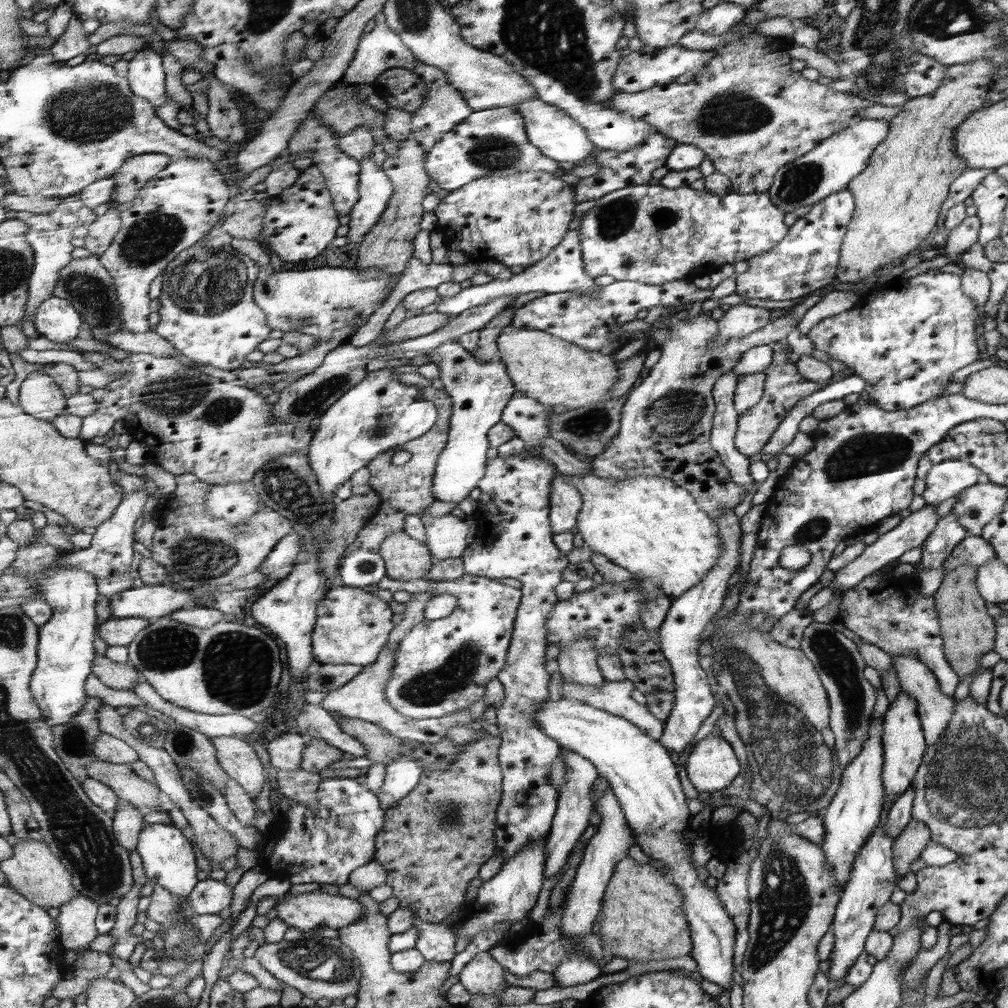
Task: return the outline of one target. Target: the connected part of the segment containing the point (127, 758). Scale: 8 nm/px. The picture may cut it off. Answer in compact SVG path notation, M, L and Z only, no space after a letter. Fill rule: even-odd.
M100 733L94 741L93 752L97 759L112 764L132 765L139 760L139 754L126 742L108 733Z

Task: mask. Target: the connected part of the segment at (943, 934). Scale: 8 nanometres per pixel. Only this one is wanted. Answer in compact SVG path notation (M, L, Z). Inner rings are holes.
M944 921L937 926L938 942L928 950L920 950L920 953L905 968L905 976L903 976L903 989L906 987L915 987L926 978L931 968L936 965L949 950L950 937L949 931L952 924Z

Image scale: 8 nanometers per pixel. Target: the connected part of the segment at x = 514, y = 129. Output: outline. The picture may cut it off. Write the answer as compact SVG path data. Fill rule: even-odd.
M513 107L472 111L463 123L456 125L427 152L426 167L439 188L458 191L483 176L510 176L517 172L538 170L564 173L557 160L552 160L532 144L527 136L525 118Z

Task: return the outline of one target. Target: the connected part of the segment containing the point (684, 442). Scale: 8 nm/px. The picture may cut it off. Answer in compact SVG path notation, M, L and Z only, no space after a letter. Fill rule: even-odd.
M687 307L670 314L670 323L666 324L669 337L658 347L662 352L660 359L650 368L648 376L628 392L621 408L618 434L590 463L594 476L600 479L646 475L676 480L676 485L688 488L700 508L715 518L738 506L745 497L745 488L732 480L716 448L710 446L715 426L714 386L719 376L734 368L750 348L785 341L796 329L797 322L787 314L742 338L742 342L724 342L708 350L710 341L718 335L718 321L710 313L699 313L688 319L690 311Z

